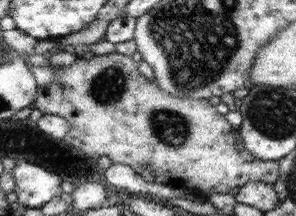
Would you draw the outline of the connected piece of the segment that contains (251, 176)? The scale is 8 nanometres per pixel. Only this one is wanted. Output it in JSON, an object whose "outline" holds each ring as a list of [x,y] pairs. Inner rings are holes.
{"outline":[[[117,52],[109,53],[107,55],[93,55],[90,59],[83,59],[78,54],[78,59],[73,65],[64,67],[62,71],[54,70],[53,83],[39,89],[36,96],[37,109],[43,114],[56,114],[64,116],[71,123],[71,130],[65,137],[65,140],[81,152],[91,156],[91,158],[99,158],[99,156],[108,156],[115,164],[127,164],[134,172],[136,172],[142,179],[147,182],[157,182],[167,184],[173,188],[194,189],[201,192],[204,197],[210,198],[214,194],[227,194],[236,191],[240,186],[248,182],[267,182],[275,185],[280,180],[280,161],[266,161],[265,159],[257,158],[247,147],[243,144],[242,148],[237,146],[237,142],[242,140],[240,129],[233,128],[225,115],[219,114],[215,108],[216,100],[210,99],[195,99],[195,98],[179,98],[177,95],[165,92],[157,82],[145,78],[139,68],[137,67],[137,60],[133,60],[130,56],[119,54]]]}

